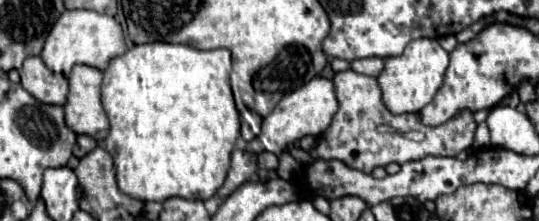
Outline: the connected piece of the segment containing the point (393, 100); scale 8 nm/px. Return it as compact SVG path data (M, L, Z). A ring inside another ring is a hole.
M414 39L406 45L404 53L398 57L388 57L384 61L384 71L378 83L384 93L384 103L392 113L416 113L424 109L438 89L444 85L444 73L448 67L448 53L440 47L438 39Z

